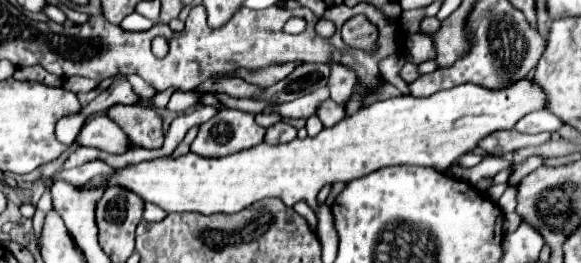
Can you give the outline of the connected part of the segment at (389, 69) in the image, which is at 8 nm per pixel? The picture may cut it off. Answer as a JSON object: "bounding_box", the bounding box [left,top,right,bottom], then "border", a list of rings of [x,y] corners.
{"bounding_box":[380,54,410,94],"border":[[[392,54],[392,56],[388,56],[386,60],[382,60],[382,62],[380,62],[380,72],[382,72],[382,76],[386,78],[386,82],[394,84],[402,94],[408,94],[408,92],[410,92],[410,84],[400,78],[398,60],[402,60],[402,54]]]}

